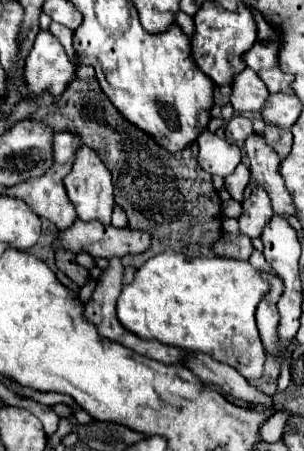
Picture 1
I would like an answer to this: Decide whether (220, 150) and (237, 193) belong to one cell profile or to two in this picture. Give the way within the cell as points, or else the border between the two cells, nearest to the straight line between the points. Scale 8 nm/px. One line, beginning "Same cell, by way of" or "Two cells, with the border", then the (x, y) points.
Two cells, with the border (224, 178), (232, 174), (232, 172), (234, 172), (234, 170), (236, 169), (236, 166), (238, 166), (238, 164), (241, 164)

